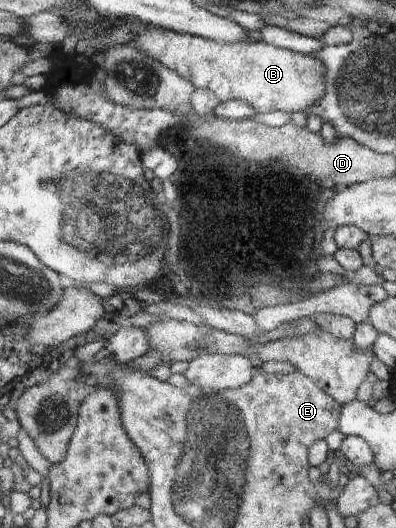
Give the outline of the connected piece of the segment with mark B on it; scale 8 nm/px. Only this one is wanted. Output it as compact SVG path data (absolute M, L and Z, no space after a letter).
M147 23L145 33L141 33L131 45L177 71L197 88L215 91L220 102L245 101L257 113L305 111L307 105L311 107L311 103L323 97L325 89L325 67L319 59L273 47L263 41L219 43Z

